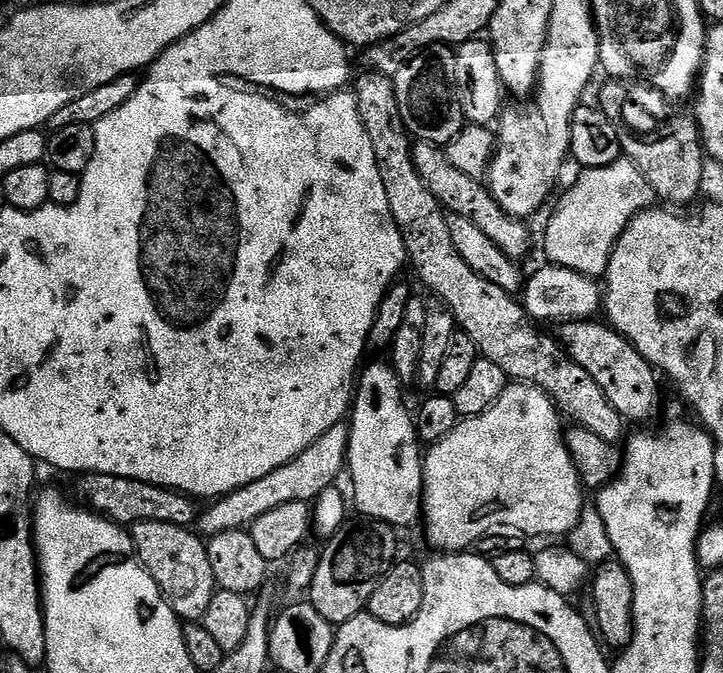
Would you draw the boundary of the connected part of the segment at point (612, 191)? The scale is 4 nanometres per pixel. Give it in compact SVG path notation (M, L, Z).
M627 158L616 160L610 166L585 168L579 174L581 176L573 182L572 189L561 198L556 213L549 218L548 225L544 228L544 252L548 255L548 264L574 270L583 276L600 278L607 273L610 254L626 226L640 212L653 207L654 193L642 170L638 170L636 163Z

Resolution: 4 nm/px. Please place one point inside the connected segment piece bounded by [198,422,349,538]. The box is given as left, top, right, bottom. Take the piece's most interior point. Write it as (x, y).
(303, 479)

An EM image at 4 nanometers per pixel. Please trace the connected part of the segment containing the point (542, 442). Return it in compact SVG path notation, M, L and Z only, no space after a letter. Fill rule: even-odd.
M512 382L509 383L508 389L502 394L502 398L498 398L498 402L494 402L494 406L490 406L490 410L486 410L486 414L461 419L456 428L450 430L450 434L446 438L442 438L437 444L433 444L427 449L424 456L422 528L428 531L428 540L436 547L433 549L444 554L460 554L471 549L468 548L471 544L479 545L482 540L482 533L488 534L501 528L518 530L525 538L532 538L532 536L561 536L561 538L564 538L574 530L575 524L579 522L580 515L583 514L586 507L586 501L584 501L586 492L580 483L578 470L568 453L566 432L563 427L560 429L560 420L562 421L561 413L543 390L536 388L533 384Z

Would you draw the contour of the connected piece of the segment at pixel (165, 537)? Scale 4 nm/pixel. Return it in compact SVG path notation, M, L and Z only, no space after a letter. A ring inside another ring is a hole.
M142 522L130 528L136 559L152 575L160 587L160 593L168 599L170 607L184 622L203 621L207 607L218 591L214 570L210 570L208 545L192 531L191 527L183 528L162 522Z

